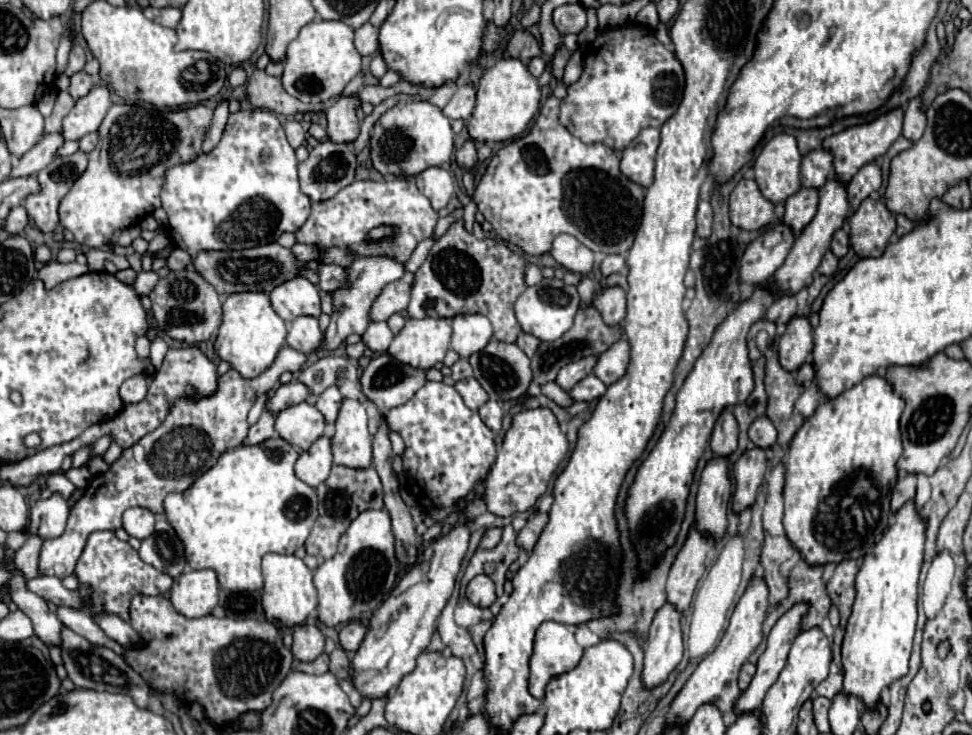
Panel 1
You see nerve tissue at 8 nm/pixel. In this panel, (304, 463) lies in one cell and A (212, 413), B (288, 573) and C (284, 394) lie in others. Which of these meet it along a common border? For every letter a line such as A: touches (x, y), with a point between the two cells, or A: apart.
A: apart
B: apart
C: apart

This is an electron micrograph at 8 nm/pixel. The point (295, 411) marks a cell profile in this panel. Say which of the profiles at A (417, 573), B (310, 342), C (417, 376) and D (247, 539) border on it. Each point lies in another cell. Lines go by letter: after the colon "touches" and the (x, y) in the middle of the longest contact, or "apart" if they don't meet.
A: apart
B: apart
C: apart
D: touches (288, 442)

